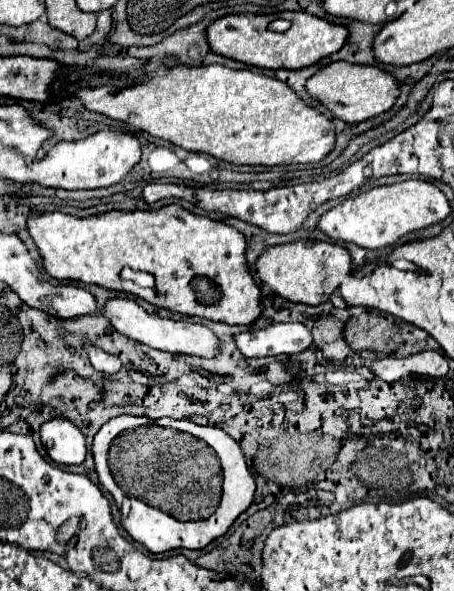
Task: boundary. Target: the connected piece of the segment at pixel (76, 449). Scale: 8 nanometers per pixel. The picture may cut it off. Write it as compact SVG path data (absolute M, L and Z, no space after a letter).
M51 418L39 428L41 444L57 464L81 464L85 460L85 436L65 418Z

